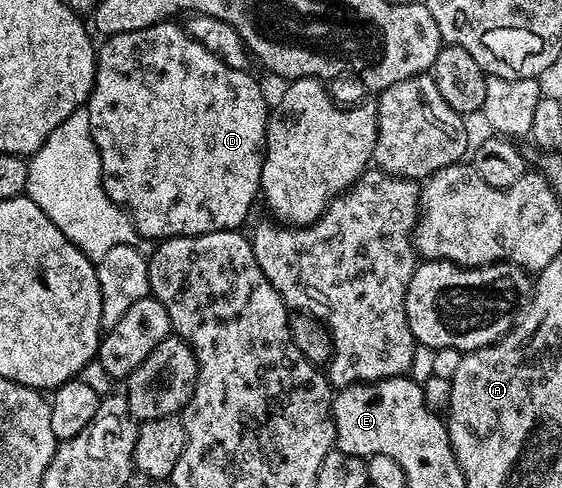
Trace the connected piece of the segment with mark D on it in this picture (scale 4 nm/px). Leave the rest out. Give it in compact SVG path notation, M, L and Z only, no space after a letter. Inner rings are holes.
M175 21L160 22L138 32L122 32L103 39L104 47L99 47L96 55L96 75L92 85L92 95L88 97L86 109L90 116L90 132L98 148L102 164L102 184L106 196L119 206L136 226L143 238L163 240L165 238L192 238L196 234L209 234L215 230L240 230L252 210L252 201L257 201L260 189L260 173L264 163L264 151L268 136L269 103L264 103L260 86L251 78L251 73L230 68L220 59L219 54L210 52L188 35L183 25L175 26Z

